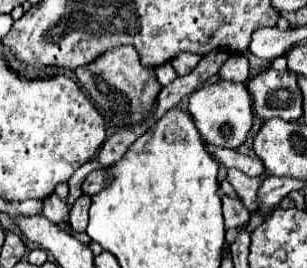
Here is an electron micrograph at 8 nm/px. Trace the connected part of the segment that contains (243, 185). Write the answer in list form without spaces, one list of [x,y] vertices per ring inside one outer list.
[[[231,168],[229,174],[227,174],[227,180],[231,182],[231,186],[235,188],[239,200],[243,202],[243,206],[249,210],[249,214],[255,214],[257,208],[259,208],[259,202],[257,202],[257,190],[259,190],[259,184],[269,176],[269,172],[263,172],[261,176],[257,178],[249,178],[245,176],[243,172]]]

